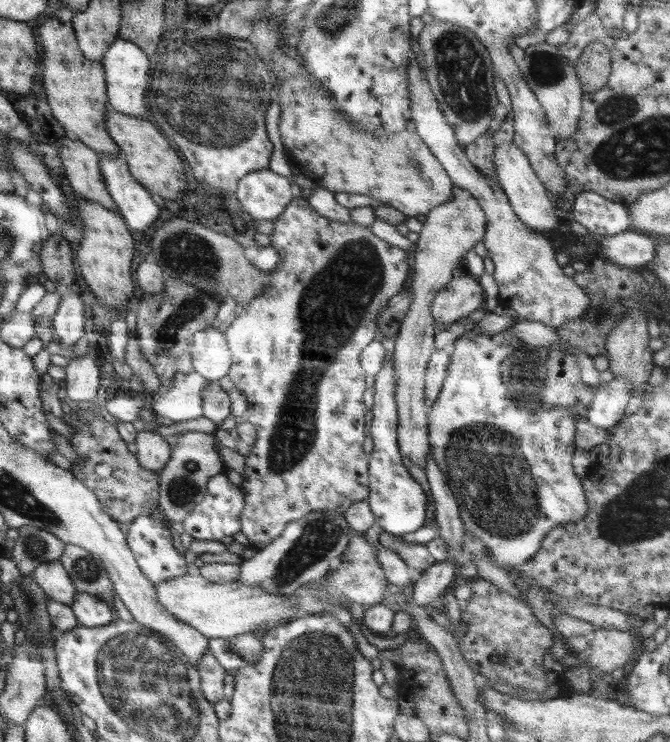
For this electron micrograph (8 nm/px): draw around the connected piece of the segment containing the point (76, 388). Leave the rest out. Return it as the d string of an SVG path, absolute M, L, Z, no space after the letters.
M90 353L72 358L65 368L66 394L82 407L96 397L99 387L100 371Z

